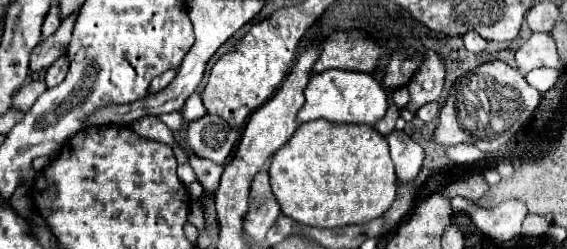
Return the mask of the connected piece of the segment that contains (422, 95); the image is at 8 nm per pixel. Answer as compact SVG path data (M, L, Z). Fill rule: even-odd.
M428 48L424 52L422 66L416 70L416 74L412 76L412 80L406 86L410 92L410 102L406 108L410 112L416 112L420 106L438 100L442 94L444 76L446 76L446 68L444 68L442 58L434 50ZM426 54L428 54L428 58L426 58Z

